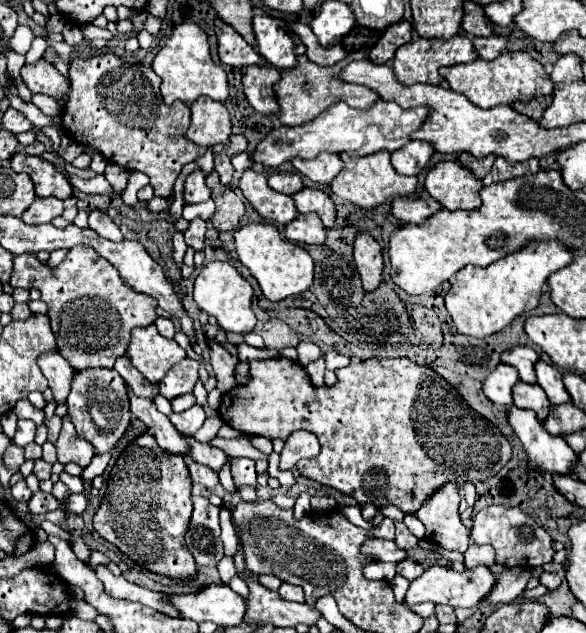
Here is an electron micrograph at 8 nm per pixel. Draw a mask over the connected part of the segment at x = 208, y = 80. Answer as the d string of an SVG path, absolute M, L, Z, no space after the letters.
M182 23L174 29L168 43L154 57L152 69L162 79L160 91L166 105L172 105L178 99L184 103L194 103L200 95L206 95L214 101L228 99L228 75L212 61L206 33L196 23Z

